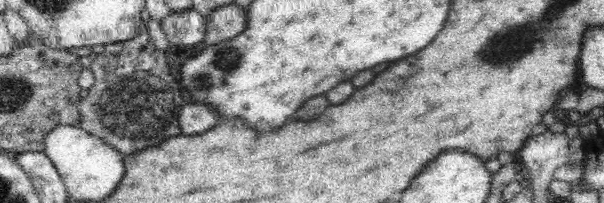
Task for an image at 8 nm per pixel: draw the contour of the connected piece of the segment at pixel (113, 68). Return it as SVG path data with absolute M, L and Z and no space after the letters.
M144 29L129 40L106 44L105 50L91 63L90 70L95 77L95 84L83 94L79 103L81 128L86 129L90 134L96 134L101 141L108 142L113 149L120 150L124 155L141 152L147 146L160 144L163 140L183 134L179 125L180 112L183 105L191 100L191 96L185 96L185 92L179 90L181 82L177 84L173 74L167 74L169 72L167 56L155 46Z

